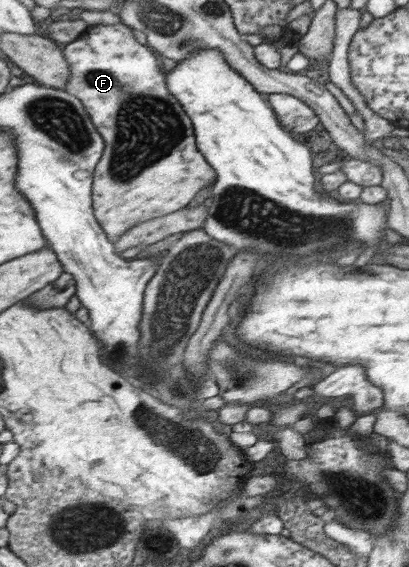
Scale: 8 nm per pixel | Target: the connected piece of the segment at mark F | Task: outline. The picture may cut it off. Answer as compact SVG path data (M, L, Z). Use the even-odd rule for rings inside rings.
M121 22L112 25L89 26L77 40L66 44L65 57L69 61L73 77L63 88L75 95L90 113L93 123L107 138L107 154L95 169L95 209L99 210L102 224L112 243L134 229L135 225L175 213L190 205L217 178L197 145L192 119L183 110L182 103L170 93L167 78L157 64L155 54L139 44L133 37L132 28Z

